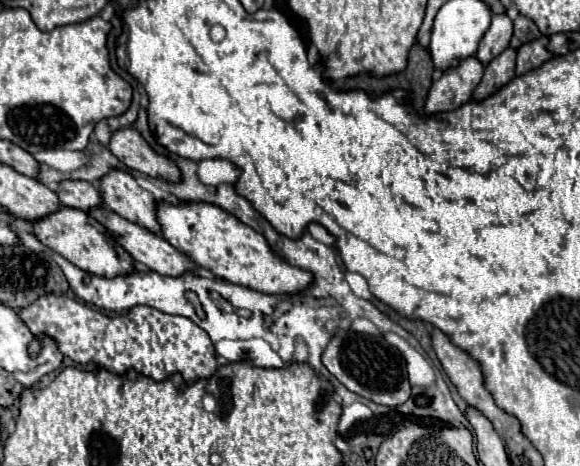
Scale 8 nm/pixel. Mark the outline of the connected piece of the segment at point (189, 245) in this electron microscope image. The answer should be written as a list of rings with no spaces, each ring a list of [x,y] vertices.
[[[193,200],[183,204],[157,202],[155,216],[161,226],[161,236],[179,252],[189,256],[191,262],[209,270],[217,278],[231,284],[249,286],[265,294],[293,294],[293,290],[303,290],[309,286],[309,274],[305,274],[305,270],[297,270],[277,258],[259,232],[215,204]]]

